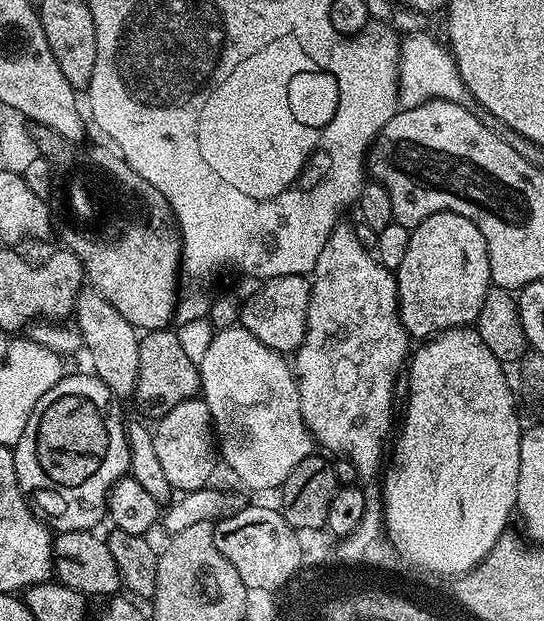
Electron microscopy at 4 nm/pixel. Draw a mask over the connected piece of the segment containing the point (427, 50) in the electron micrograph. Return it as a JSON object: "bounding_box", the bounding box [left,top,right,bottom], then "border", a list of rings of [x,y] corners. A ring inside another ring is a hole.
{"bounding_box":[398,31,473,109],"border":[[[415,31],[401,39],[398,104],[403,109],[415,108],[431,100],[447,100],[465,106],[473,103],[473,95],[458,71],[452,52],[444,42],[441,43],[423,31]]]}

